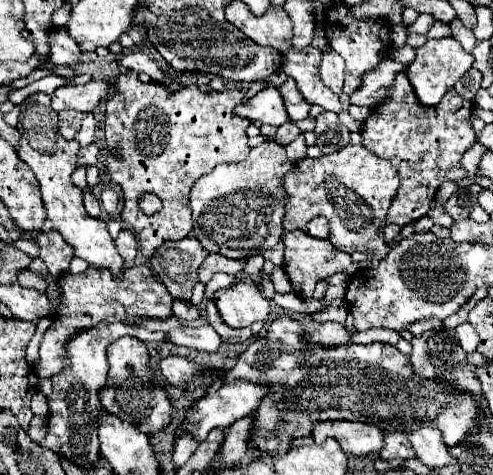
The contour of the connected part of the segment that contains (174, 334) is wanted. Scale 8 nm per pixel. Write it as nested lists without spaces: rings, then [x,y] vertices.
[[[210,325],[182,327],[182,329],[170,331],[168,335],[170,335],[170,341],[176,345],[186,345],[186,347],[192,347],[198,351],[208,351],[208,353],[214,353],[222,345],[222,339]]]

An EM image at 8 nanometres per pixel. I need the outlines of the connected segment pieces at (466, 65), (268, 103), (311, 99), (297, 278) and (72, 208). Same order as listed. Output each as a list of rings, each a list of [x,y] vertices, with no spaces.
[[[454,37],[434,39],[434,41],[426,41],[422,47],[416,49],[416,57],[410,63],[406,75],[416,91],[418,101],[426,107],[432,107],[440,103],[444,93],[472,67],[472,63],[474,63],[474,55],[466,53],[464,47]]]
[[[268,87],[260,91],[258,95],[254,95],[252,99],[240,103],[236,113],[242,117],[248,117],[250,121],[260,121],[260,123],[274,125],[274,127],[290,123],[282,95],[276,87]]]
[[[290,47],[284,53],[282,71],[296,81],[300,93],[308,103],[320,105],[326,111],[340,113],[342,105],[338,95],[326,89],[326,85],[320,79],[320,57],[322,57],[322,51],[316,47],[306,47],[306,49]]]
[[[284,231],[282,235],[282,241],[284,241],[284,247],[286,247],[286,253],[284,253],[284,271],[294,287],[294,293],[308,301],[312,299],[312,293],[316,289],[316,283],[320,279],[326,279],[338,271],[356,271],[360,265],[348,255],[348,253],[340,253],[336,251],[330,241],[324,241],[324,239],[314,239],[310,237],[308,233],[304,231]]]
[[[36,93],[34,105],[26,107],[24,119],[20,119],[16,125],[16,129],[24,133],[20,137],[20,147],[16,153],[34,171],[34,175],[40,183],[40,191],[42,191],[42,199],[44,199],[44,207],[46,207],[46,221],[42,225],[42,231],[52,231],[52,229],[60,231],[60,235],[74,247],[76,257],[88,261],[90,265],[110,269],[116,277],[120,277],[124,263],[114,247],[112,237],[108,235],[106,223],[102,219],[92,219],[86,213],[86,209],[82,205],[82,189],[76,187],[70,179],[74,165],[76,165],[76,153],[78,153],[80,145],[78,145],[78,141],[66,141],[58,133],[56,117],[58,117],[58,113],[52,111],[50,97],[44,93]]]

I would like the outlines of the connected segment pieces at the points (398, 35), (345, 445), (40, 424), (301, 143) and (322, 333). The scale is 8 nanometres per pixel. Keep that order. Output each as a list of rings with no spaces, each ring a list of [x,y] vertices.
[[[399,23],[391,28],[391,34],[390,34],[391,40],[392,40],[392,46],[398,47],[405,44],[406,39],[408,37],[407,34],[407,27],[403,25],[402,23]]]
[[[322,421],[314,425],[312,439],[316,443],[324,443],[328,437],[334,437],[346,453],[352,455],[378,455],[382,449],[386,433],[376,425],[364,425],[354,421]]]
[[[38,417],[38,419],[32,419],[30,427],[28,427],[28,435],[40,443],[40,439],[46,437],[46,417]]]
[[[298,135],[292,143],[288,143],[288,145],[286,145],[288,159],[290,159],[292,163],[302,161],[302,159],[306,157],[306,149],[308,149],[308,145],[306,145],[306,141],[304,141],[304,135]]]
[[[328,321],[320,325],[314,333],[306,336],[310,343],[318,343],[324,347],[334,347],[350,341],[350,333],[341,324]]]

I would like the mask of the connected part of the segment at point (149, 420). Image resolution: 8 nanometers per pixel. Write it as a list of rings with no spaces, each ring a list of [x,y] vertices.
[[[120,337],[118,341],[110,343],[108,355],[108,381],[104,389],[98,393],[100,403],[106,411],[118,415],[120,419],[136,425],[142,433],[154,433],[170,423],[170,399],[156,385],[156,379],[148,367],[148,349],[146,345],[136,337]]]

